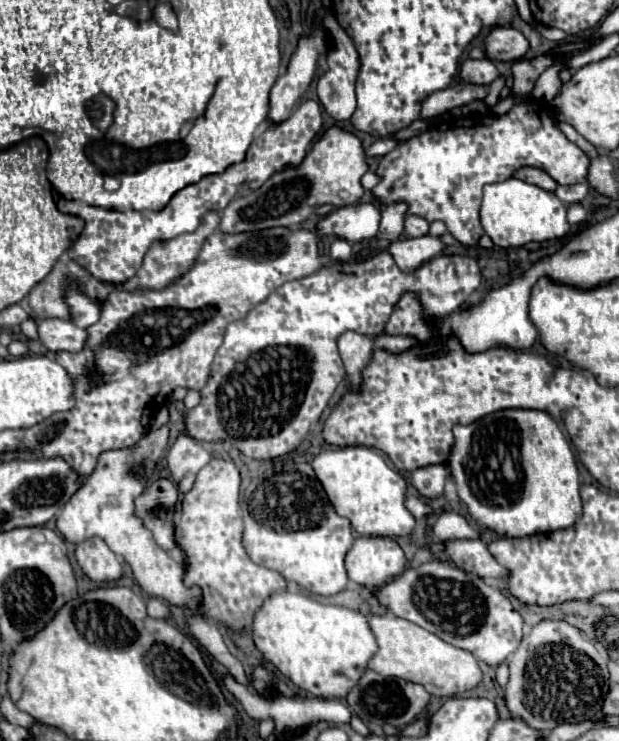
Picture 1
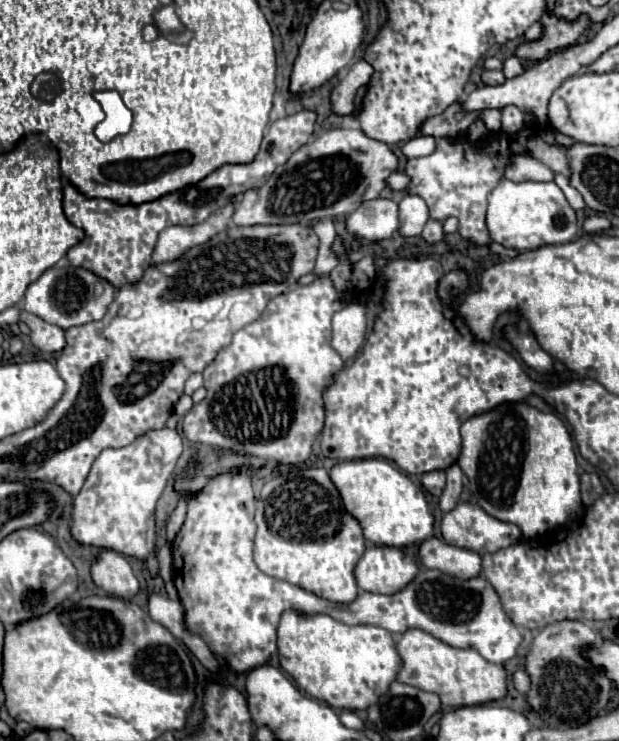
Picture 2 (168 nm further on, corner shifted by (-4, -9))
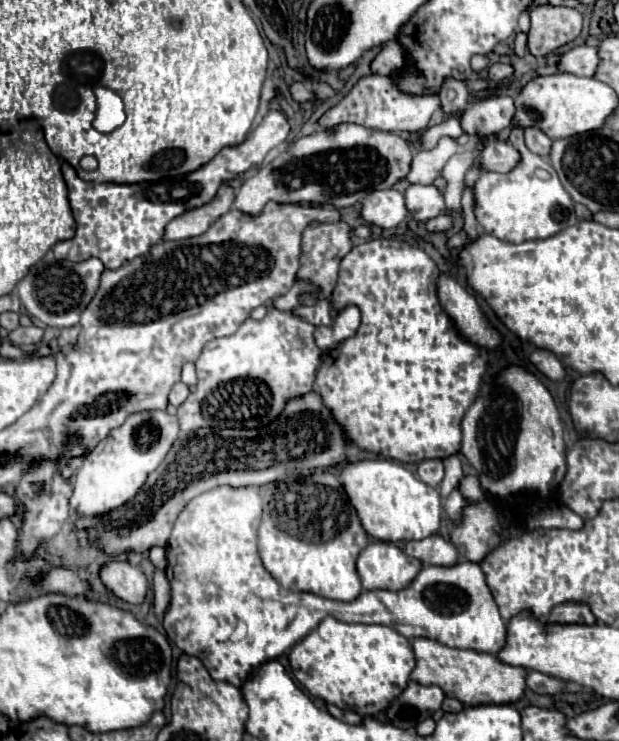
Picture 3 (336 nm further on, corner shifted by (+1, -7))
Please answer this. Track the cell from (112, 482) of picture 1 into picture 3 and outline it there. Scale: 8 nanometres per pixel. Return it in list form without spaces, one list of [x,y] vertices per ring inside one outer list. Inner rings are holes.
[[[164,410],[130,414],[126,422],[112,430],[76,470],[74,492],[70,498],[72,510],[76,510],[80,516],[106,516],[114,508],[126,504],[126,500],[132,500],[146,482],[146,476],[150,476],[150,472],[162,464],[178,438],[178,432],[176,416],[170,416]]]

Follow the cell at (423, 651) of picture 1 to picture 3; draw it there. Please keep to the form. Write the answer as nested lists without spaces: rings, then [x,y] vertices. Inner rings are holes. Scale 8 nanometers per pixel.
[[[414,638],[412,650],[416,656],[416,666],[410,674],[410,680],[424,684],[424,686],[438,684],[446,696],[458,698],[466,706],[512,704],[524,694],[526,670],[504,664],[494,654],[480,654],[474,650],[448,648],[448,646],[440,644],[438,640],[430,640],[430,638]]]

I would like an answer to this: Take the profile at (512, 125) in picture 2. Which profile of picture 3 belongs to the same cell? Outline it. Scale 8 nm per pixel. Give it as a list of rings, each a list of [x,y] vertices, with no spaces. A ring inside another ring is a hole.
[[[512,120],[510,142],[522,154],[522,162],[508,174],[482,172],[474,184],[474,214],[478,226],[504,242],[526,242],[536,238],[550,238],[576,224],[574,202],[562,188],[554,168],[524,146],[524,130]]]

